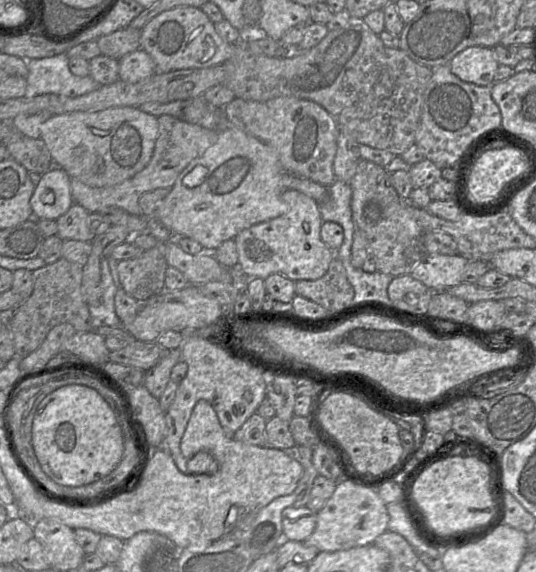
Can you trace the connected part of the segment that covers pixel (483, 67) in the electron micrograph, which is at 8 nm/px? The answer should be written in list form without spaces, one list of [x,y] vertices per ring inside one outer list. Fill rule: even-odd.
[[[471,46],[458,53],[449,63],[452,73],[464,82],[478,86],[493,85],[499,63],[494,48]]]

